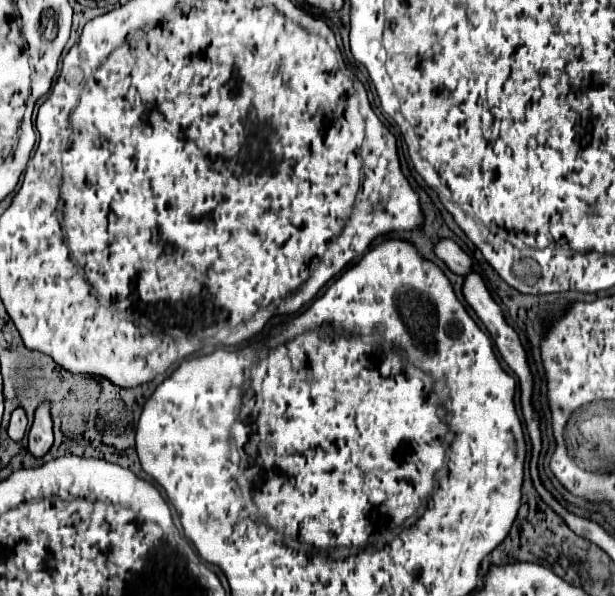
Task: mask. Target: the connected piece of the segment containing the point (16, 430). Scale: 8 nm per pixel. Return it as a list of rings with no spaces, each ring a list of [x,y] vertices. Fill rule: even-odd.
[[[16,409],[10,417],[10,425],[8,425],[8,435],[12,441],[22,441],[24,439],[24,433],[26,433],[26,425],[28,425],[28,419],[26,419],[26,413],[24,409]]]

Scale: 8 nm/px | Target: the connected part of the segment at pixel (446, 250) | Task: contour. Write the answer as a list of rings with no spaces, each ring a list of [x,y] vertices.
[[[438,239],[434,243],[434,253],[438,259],[442,259],[450,271],[458,275],[466,275],[472,271],[470,257],[452,241],[452,239]]]

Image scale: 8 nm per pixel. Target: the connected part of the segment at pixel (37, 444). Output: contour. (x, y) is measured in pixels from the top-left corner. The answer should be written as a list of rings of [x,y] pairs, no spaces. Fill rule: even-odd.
[[[42,403],[36,411],[32,429],[28,433],[28,451],[34,457],[44,457],[52,447],[52,419],[48,403]]]

